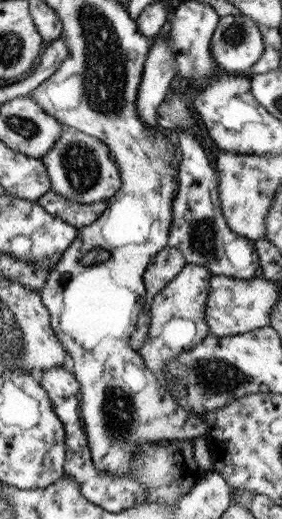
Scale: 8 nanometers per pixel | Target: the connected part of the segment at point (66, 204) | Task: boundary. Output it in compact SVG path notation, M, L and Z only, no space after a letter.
M46 191L35 200L46 214L55 216L78 229L94 222L100 213L106 208L107 201L82 204L72 200L66 200L55 192Z

